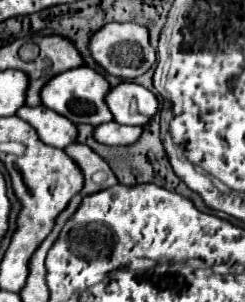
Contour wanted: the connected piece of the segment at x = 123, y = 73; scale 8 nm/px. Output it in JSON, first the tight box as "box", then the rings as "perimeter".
{"box":[90,23,156,79],"perimeter":[[[108,23],[90,39],[92,57],[110,73],[122,79],[144,75],[156,63],[156,51],[148,41],[148,29],[136,23]]]}

